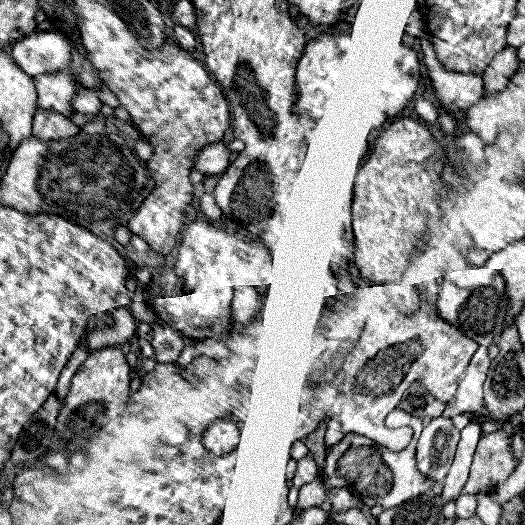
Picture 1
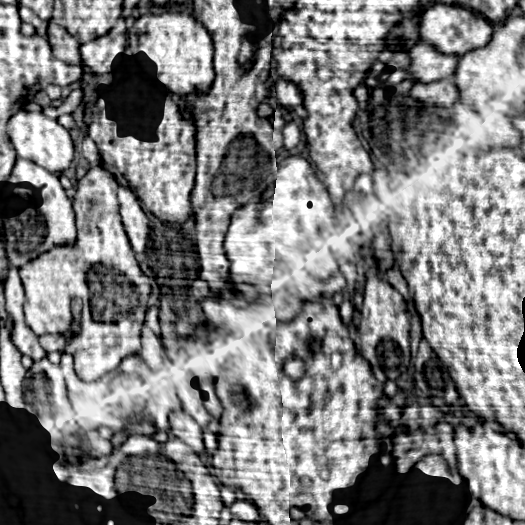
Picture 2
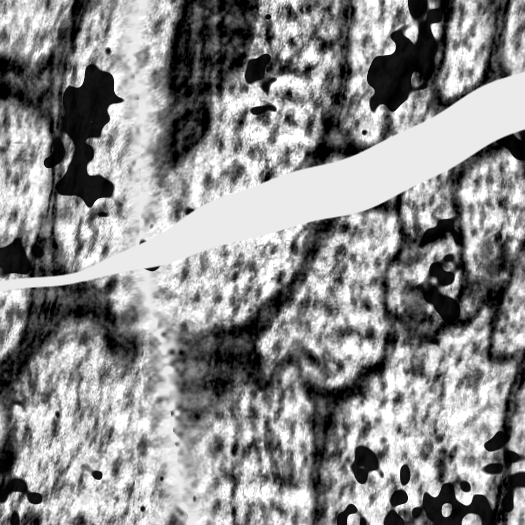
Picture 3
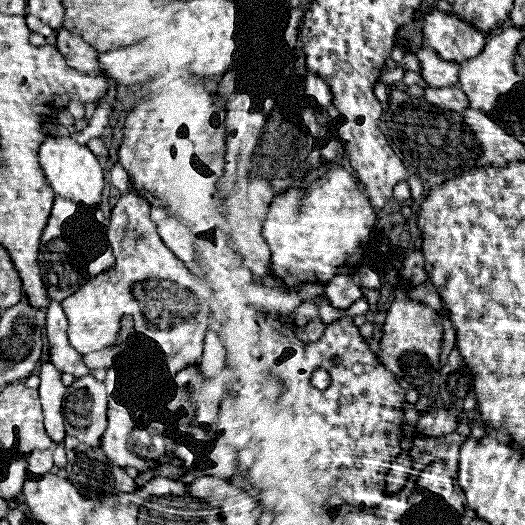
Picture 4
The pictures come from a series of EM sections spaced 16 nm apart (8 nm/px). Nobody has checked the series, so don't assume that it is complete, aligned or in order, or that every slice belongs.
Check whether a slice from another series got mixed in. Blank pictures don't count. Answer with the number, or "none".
3

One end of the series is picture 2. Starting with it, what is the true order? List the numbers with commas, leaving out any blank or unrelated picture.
2, 4, 1

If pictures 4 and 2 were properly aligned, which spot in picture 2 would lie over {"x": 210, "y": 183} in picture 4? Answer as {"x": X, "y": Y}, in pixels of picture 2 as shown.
{"x": 186, "y": 193}

